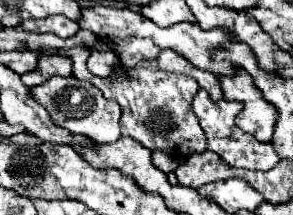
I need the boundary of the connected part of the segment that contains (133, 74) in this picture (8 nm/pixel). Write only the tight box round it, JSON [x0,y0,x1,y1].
[45,47,205,159]

